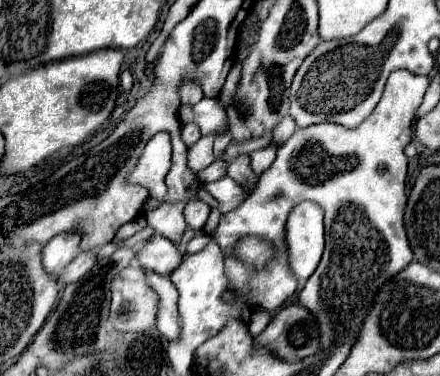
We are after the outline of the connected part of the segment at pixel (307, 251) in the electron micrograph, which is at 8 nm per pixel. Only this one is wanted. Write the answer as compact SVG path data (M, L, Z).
M310 201L296 205L288 215L284 239L292 275L306 281L316 271L324 251L322 209Z

